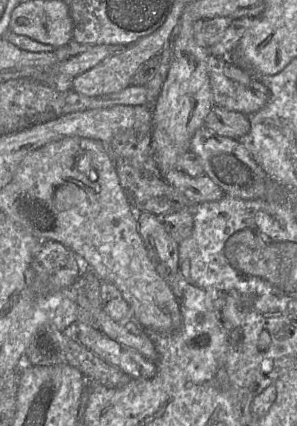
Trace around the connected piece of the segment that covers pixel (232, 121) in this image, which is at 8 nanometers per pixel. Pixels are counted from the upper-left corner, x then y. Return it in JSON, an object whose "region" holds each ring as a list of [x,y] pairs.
{"region":[[[213,106],[204,121],[205,127],[224,137],[239,140],[250,130],[248,116],[235,111]]]}

